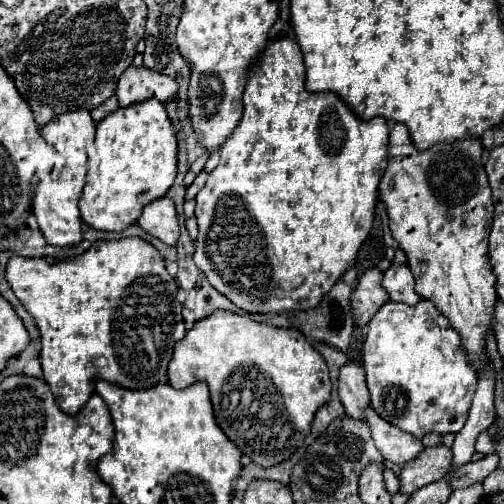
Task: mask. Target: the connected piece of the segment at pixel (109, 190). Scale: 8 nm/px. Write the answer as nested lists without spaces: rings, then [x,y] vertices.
[[[158,99],[120,107],[96,123],[96,141],[88,157],[80,215],[100,231],[122,231],[136,223],[142,207],[170,189],[176,177],[176,135]]]

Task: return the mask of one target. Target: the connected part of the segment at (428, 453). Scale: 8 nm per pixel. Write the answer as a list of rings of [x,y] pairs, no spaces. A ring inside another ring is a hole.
[[[442,445],[426,447],[416,459],[408,461],[400,473],[400,491],[410,495],[424,485],[430,485],[442,477],[452,467],[452,449]]]

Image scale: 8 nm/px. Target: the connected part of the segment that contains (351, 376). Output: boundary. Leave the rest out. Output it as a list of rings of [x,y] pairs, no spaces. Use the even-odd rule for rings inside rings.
[[[348,361],[346,367],[340,369],[338,377],[338,395],[344,403],[344,409],[348,415],[360,419],[362,417],[362,407],[370,403],[370,395],[366,389],[366,375],[364,367],[356,361]]]

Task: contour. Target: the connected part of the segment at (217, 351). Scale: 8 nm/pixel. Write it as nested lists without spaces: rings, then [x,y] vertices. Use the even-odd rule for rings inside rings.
[[[216,311],[216,315],[208,315],[208,319],[200,319],[200,323],[194,323],[192,329],[186,331],[184,339],[180,339],[180,343],[176,343],[174,347],[174,353],[172,353],[172,359],[168,363],[168,383],[174,387],[174,389],[184,389],[188,385],[192,385],[194,381],[206,381],[208,387],[210,387],[210,399],[212,399],[212,405],[214,405],[214,415],[218,419],[218,425],[220,429],[226,433],[226,437],[230,441],[234,441],[242,453],[248,453],[250,459],[262,467],[272,467],[276,463],[282,463],[284,459],[288,459],[304,441],[304,437],[308,435],[310,431],[310,423],[312,423],[312,417],[316,413],[316,409],[320,405],[324,405],[328,399],[330,399],[330,377],[328,377],[328,367],[324,363],[324,359],[320,357],[320,353],[304,339],[304,335],[300,331],[296,331],[294,327],[290,329],[284,329],[284,327],[274,327],[274,325],[268,325],[264,321],[252,321],[248,319],[248,315],[244,313],[230,313],[230,311]]]

